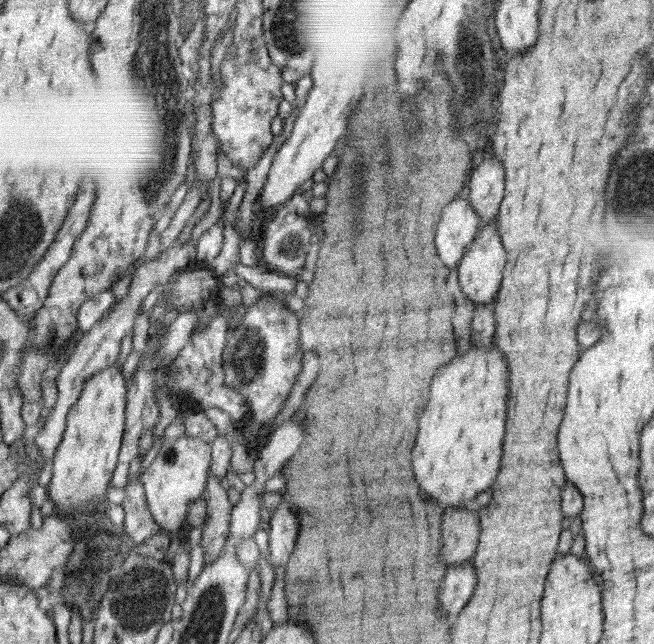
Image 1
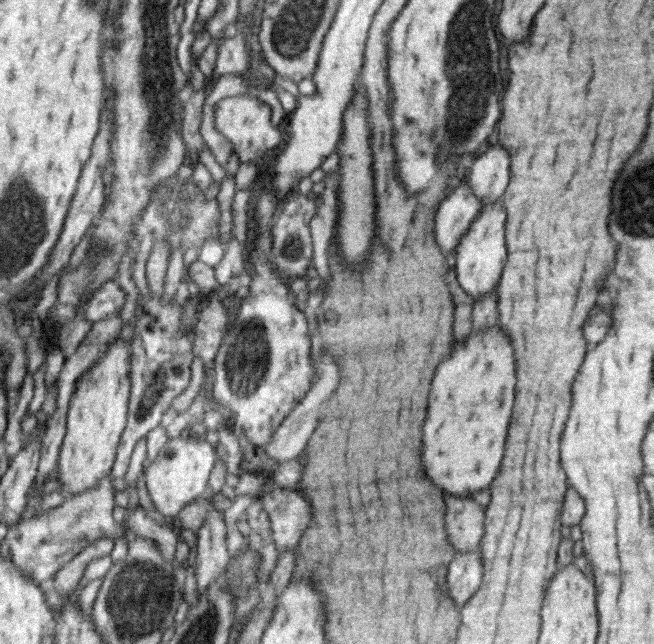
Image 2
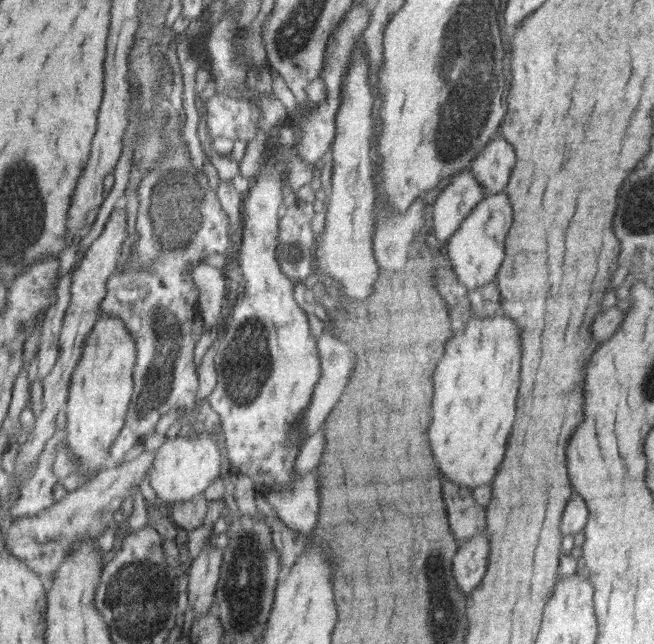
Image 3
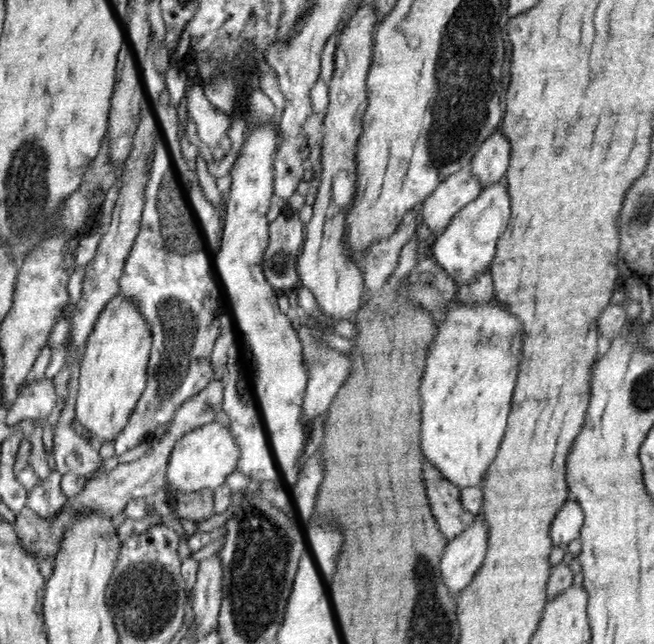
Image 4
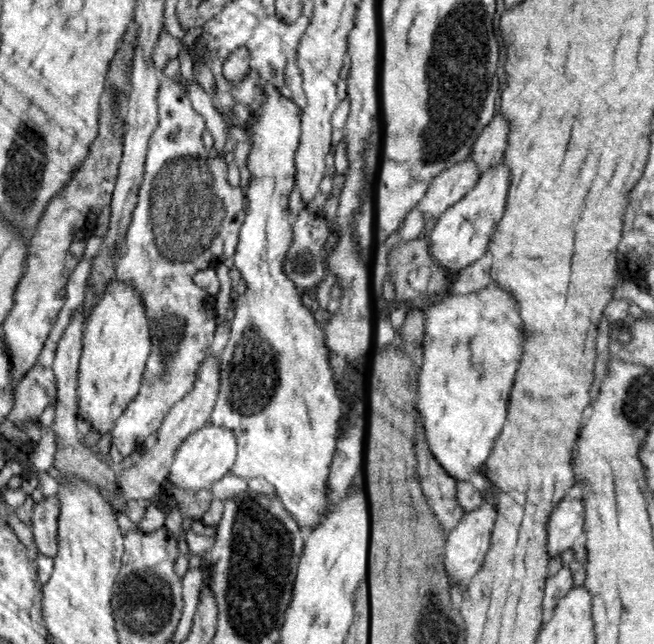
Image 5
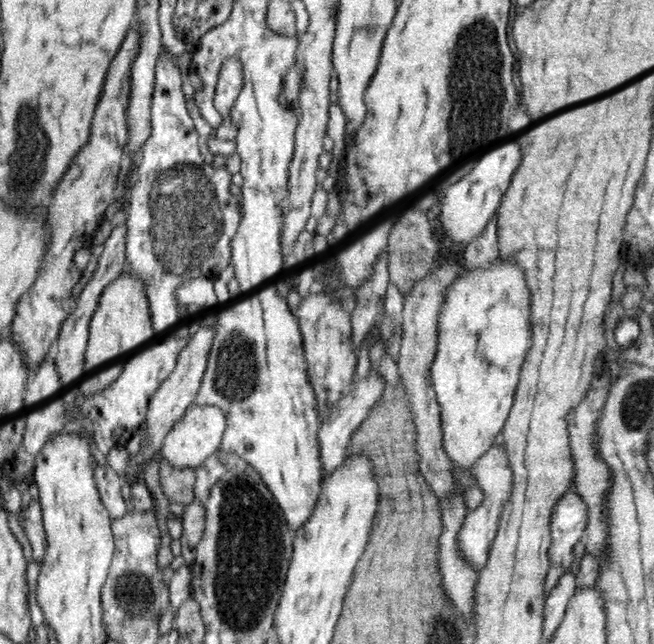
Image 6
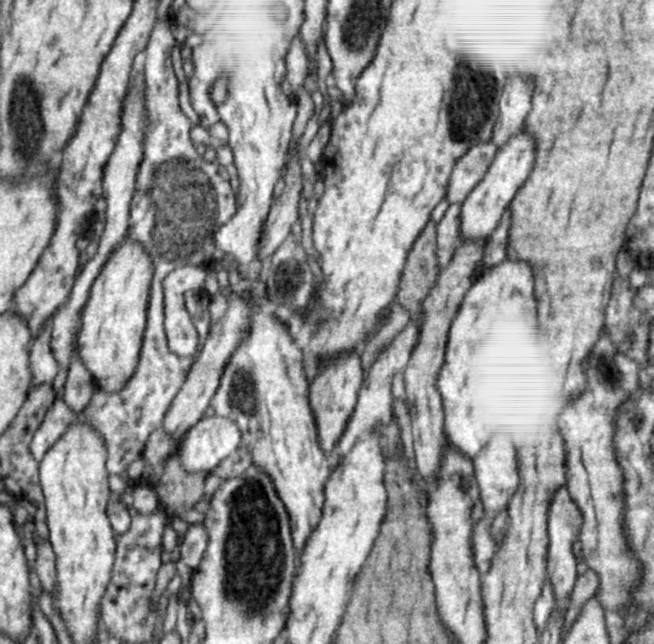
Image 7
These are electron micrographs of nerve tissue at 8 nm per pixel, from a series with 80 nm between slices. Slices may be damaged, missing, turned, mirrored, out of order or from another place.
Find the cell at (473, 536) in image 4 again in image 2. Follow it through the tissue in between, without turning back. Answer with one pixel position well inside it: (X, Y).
(465, 572)

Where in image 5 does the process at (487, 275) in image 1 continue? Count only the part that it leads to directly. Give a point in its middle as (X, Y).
(462, 236)

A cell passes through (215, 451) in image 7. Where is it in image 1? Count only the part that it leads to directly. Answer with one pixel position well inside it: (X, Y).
(177, 477)

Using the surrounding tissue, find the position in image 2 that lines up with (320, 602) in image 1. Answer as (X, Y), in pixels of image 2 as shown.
(320, 602)

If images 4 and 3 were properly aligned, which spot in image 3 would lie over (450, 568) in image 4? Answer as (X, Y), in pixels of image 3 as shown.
(462, 563)

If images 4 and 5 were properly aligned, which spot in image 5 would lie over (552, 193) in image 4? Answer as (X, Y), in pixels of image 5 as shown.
(547, 191)

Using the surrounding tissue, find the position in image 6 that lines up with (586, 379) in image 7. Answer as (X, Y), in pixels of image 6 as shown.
(584, 375)

